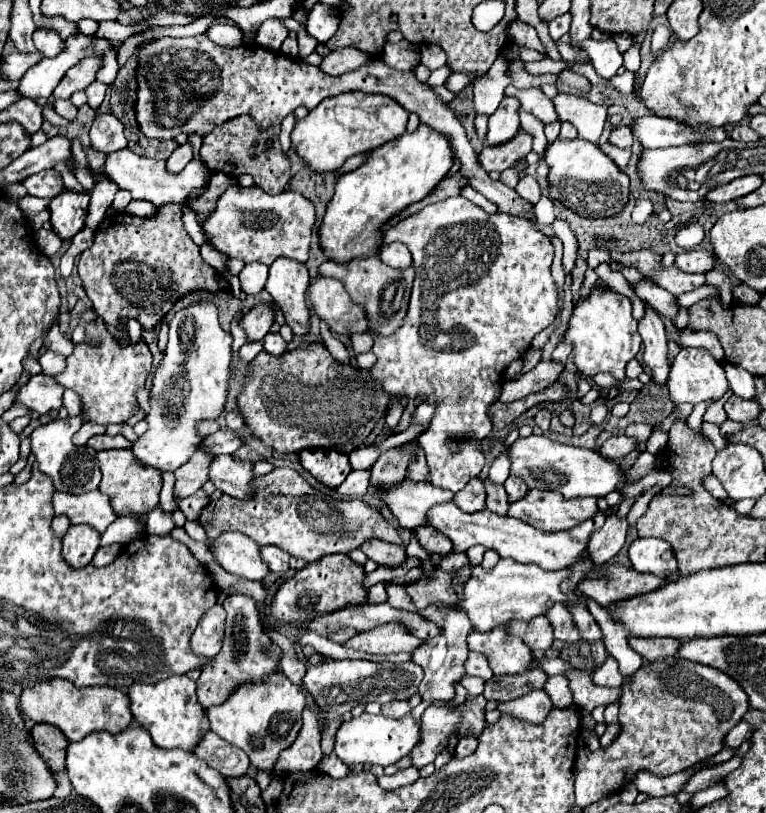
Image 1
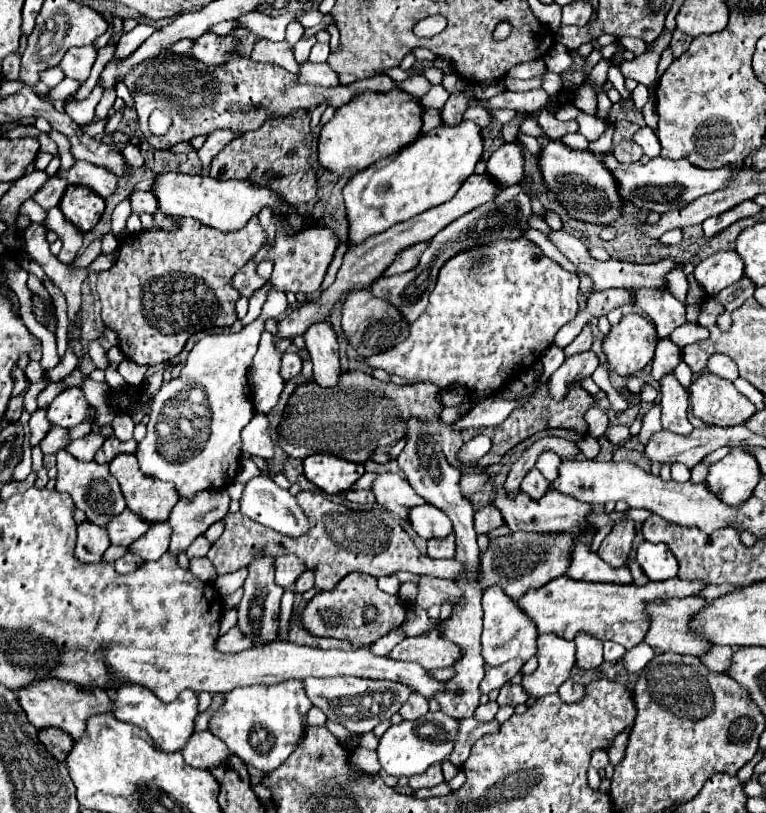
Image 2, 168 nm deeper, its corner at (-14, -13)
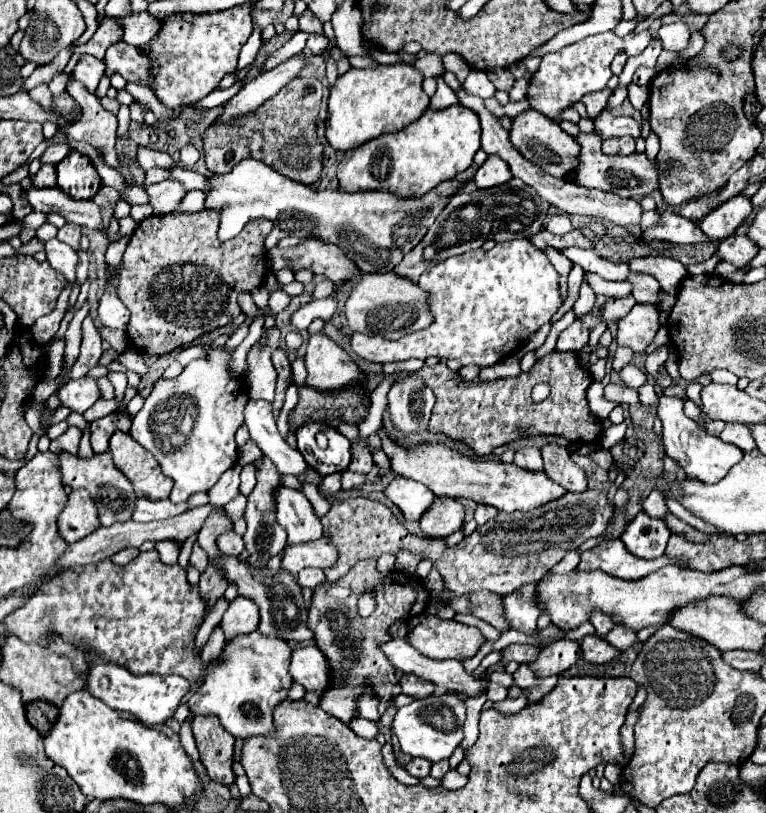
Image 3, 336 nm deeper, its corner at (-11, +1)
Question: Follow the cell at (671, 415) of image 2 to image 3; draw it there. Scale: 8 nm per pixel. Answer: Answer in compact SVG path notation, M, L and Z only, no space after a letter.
M660 396L658 416L660 416L662 426L664 426L662 442L664 442L666 456L672 458L684 470L686 478L690 478L690 480L720 482L730 472L730 468L734 464L738 464L744 456L744 452L740 448L736 448L734 444L726 444L726 442L718 440L716 436L708 436L706 432L702 432L698 428L698 424L684 414L682 400L678 400L678 398Z

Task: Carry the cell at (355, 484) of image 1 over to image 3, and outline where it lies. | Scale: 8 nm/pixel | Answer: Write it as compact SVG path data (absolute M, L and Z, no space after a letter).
M344 470L342 472L342 488L344 490L350 490L350 488L356 488L364 482L364 476L362 474L356 474L356 472L350 472L350 470Z

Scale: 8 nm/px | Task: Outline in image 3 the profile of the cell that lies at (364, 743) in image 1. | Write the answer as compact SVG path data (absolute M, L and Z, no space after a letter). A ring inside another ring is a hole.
M430 696L424 700L414 700L408 706L398 708L396 718L392 722L392 728L398 736L400 750L408 756L426 758L430 762L448 760L452 752L460 746L464 734L462 734L462 722L464 722L464 704L456 696ZM442 720L442 722L438 722Z

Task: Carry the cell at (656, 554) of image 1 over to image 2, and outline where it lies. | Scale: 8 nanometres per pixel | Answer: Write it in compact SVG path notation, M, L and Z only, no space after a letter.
M643 542L637 548L637 562L649 580L669 580L675 578L679 572L679 562L673 558L669 546Z

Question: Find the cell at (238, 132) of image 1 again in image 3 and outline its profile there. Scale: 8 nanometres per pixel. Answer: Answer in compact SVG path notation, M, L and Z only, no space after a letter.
M296 78L286 84L274 98L266 100L254 112L246 112L228 122L214 122L202 134L206 166L214 174L230 172L240 160L264 160L282 176L314 184L322 172L322 142L316 136L316 118L322 102L322 84L318 78Z

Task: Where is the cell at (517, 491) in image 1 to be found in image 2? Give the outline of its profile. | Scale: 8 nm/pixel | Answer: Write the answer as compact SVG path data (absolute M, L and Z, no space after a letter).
M531 468L531 470L527 472L527 476L523 478L523 482L521 482L521 490L523 490L529 498L539 500L539 498L549 490L549 482L543 478L543 474L541 474L537 468Z

